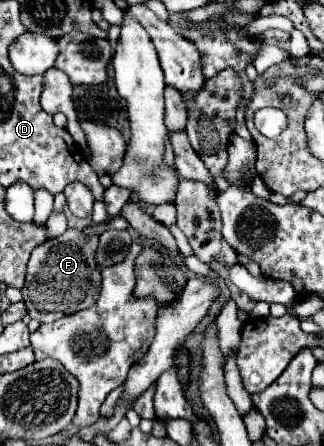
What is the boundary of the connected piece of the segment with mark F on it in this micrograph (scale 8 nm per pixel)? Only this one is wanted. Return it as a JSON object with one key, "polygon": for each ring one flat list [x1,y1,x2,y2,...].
{"polygon":[[66,230,54,240,46,240,32,250,28,262,26,284,22,288,24,304,30,318,44,322,54,322,66,314,88,308,96,302,100,294,100,272,94,264,98,236,84,238,80,230]]}

